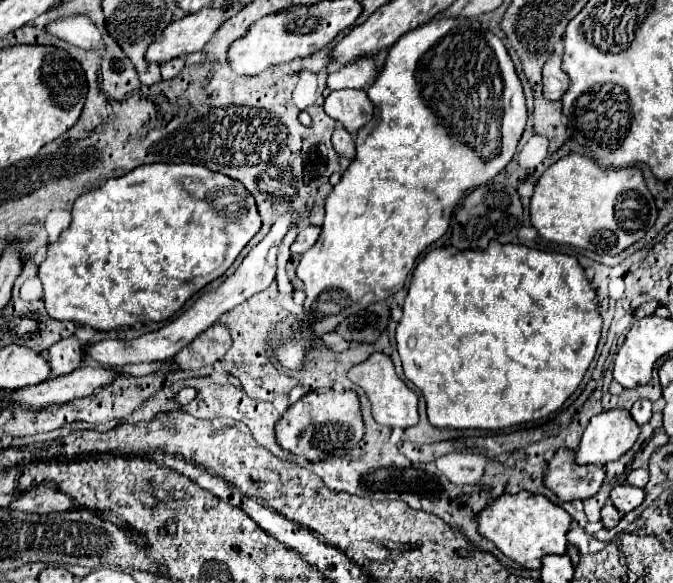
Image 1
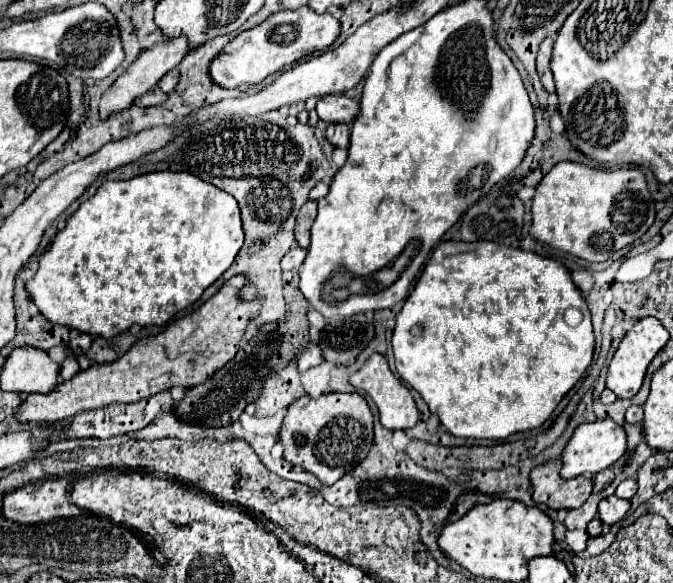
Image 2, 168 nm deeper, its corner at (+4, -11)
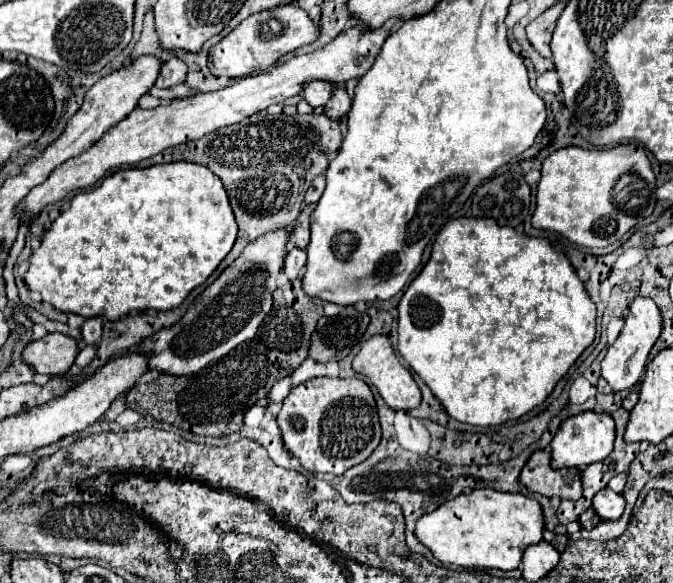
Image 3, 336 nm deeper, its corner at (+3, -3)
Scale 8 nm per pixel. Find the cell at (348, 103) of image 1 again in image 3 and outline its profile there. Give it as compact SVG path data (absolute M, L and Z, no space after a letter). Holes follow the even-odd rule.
M317 81L317 83L309 83L309 87L305 87L301 95L311 107L325 107L325 103L333 97L333 91L335 91L333 83Z

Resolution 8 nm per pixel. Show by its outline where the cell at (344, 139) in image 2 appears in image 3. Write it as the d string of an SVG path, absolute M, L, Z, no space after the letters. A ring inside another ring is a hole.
M337 85L337 91L333 91L333 99L323 107L325 109L325 115L329 115L331 121L339 121L347 115L347 111L351 109L351 99L347 95L347 91Z

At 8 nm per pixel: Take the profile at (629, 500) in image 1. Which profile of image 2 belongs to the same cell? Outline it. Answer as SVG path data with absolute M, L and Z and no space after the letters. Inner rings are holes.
M610 495L610 497L606 497L606 499L600 501L600 505L598 505L598 517L600 517L602 523L614 525L614 523L618 523L628 513L628 509L630 509L630 501L620 499L616 495Z

